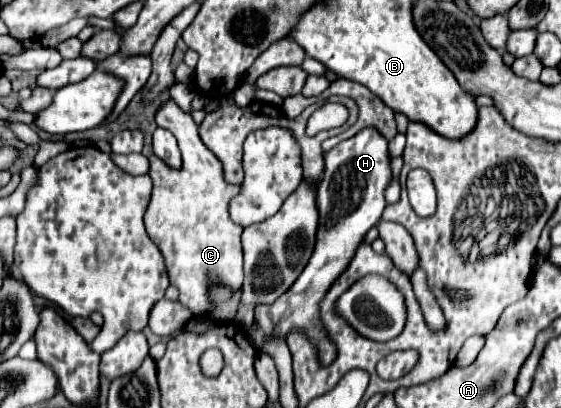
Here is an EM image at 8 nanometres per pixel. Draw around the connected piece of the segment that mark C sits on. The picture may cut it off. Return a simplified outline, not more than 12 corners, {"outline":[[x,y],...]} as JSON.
{"outline":[[174,101],[156,123],[184,165],[148,158],[144,225],[178,301],[214,309],[210,285],[242,287],[240,189]]}

